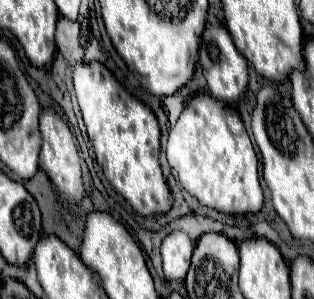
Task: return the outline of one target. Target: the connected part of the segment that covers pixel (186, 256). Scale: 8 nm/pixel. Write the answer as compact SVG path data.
M171 232L161 244L165 280L183 280L191 264L195 242L185 232Z

